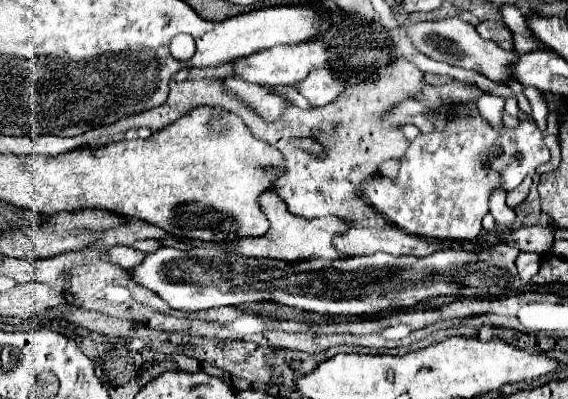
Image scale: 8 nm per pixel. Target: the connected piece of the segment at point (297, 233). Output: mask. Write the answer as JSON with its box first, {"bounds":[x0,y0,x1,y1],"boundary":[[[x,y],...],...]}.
{"bounds":[228,190,348,262],"boundary":[[[266,190],[258,198],[258,204],[260,204],[260,210],[268,218],[270,228],[264,236],[242,238],[242,240],[228,244],[228,248],[236,256],[274,258],[274,260],[282,260],[282,262],[300,262],[300,260],[310,260],[310,258],[322,258],[322,260],[340,258],[334,252],[332,236],[344,232],[348,228],[348,224],[344,224],[342,220],[336,220],[336,216],[324,216],[324,218],[316,218],[316,220],[298,220],[298,216],[290,216],[290,212],[286,212],[286,204],[282,204],[282,200],[278,200],[278,196],[272,190]]]}

